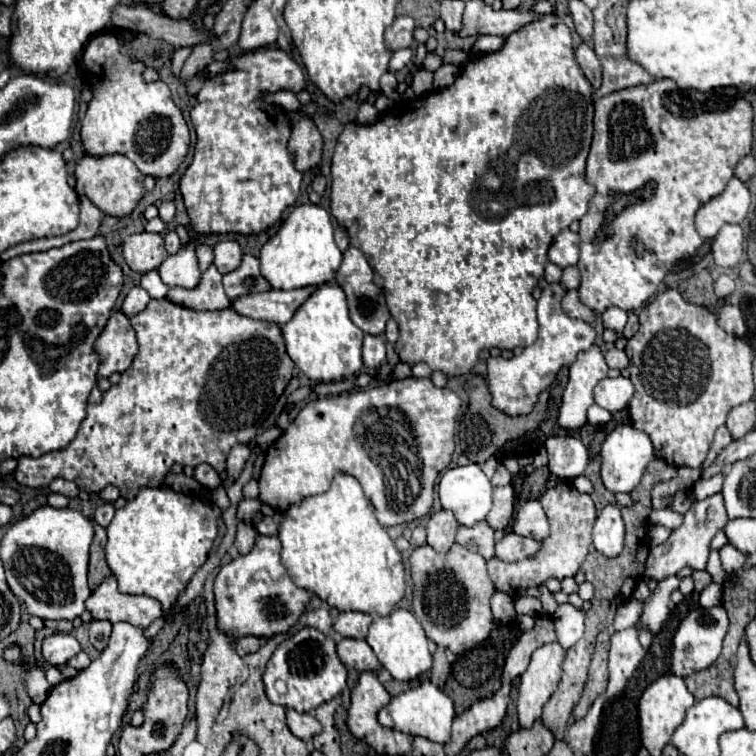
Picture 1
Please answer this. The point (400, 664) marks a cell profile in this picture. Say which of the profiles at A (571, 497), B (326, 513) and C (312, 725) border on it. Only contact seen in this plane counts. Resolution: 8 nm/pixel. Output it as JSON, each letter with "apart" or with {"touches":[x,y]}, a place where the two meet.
{"A":"apart","B":{"touches":[384,615]},"C":"apart"}

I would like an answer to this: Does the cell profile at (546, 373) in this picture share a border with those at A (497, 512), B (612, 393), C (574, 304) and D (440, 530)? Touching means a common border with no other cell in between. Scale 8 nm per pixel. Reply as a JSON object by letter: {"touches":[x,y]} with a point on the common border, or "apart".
{"A":"apart","B":"apart","C":{"touches":[568,314]},"D":"apart"}

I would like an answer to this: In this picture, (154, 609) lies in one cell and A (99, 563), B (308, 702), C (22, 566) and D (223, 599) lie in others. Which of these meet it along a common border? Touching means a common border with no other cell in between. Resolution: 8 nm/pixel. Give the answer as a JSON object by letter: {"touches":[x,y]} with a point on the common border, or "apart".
{"A":{"touches":[100,581]},"B":"apart","C":{"touches":[86,599]},"D":"apart"}

